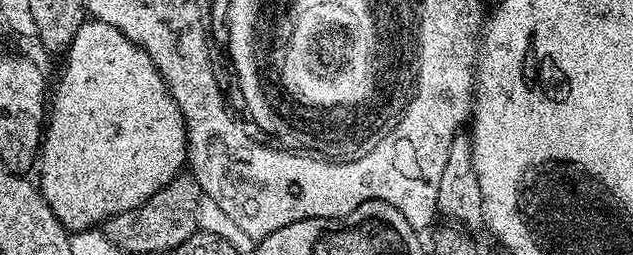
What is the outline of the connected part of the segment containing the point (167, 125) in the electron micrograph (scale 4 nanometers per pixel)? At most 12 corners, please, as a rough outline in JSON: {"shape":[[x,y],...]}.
{"shape":[[85,21],[39,151],[70,232],[182,173],[185,117],[151,56]]}

